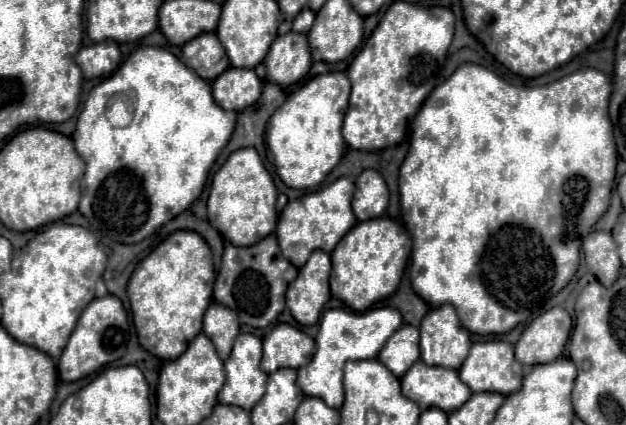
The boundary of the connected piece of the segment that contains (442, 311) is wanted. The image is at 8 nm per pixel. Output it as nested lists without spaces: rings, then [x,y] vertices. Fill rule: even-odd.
[[[442,305],[434,307],[428,311],[428,315],[420,323],[420,357],[426,365],[438,365],[438,367],[448,367],[448,369],[458,369],[468,351],[470,351],[470,333],[462,327],[458,313],[452,305]]]

